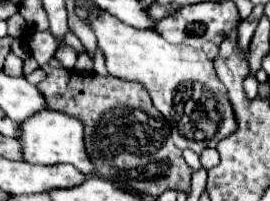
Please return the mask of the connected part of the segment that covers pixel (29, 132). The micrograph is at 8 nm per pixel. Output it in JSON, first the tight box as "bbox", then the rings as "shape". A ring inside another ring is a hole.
{"bbox":[19,111,93,173],"shape":[[[37,111],[35,115],[27,117],[19,123],[19,137],[21,153],[27,163],[39,163],[39,165],[55,165],[55,163],[71,163],[81,173],[93,173],[93,165],[89,163],[89,157],[85,153],[83,143],[83,125],[79,119],[65,115],[61,111]]]}

